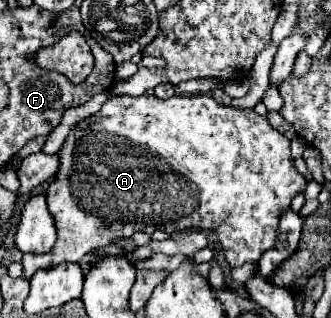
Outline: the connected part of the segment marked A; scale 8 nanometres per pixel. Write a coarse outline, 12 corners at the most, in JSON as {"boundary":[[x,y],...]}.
{"boundary":[[112,96],[48,188],[24,278],[142,230],[258,262],[306,190],[210,96]]}

